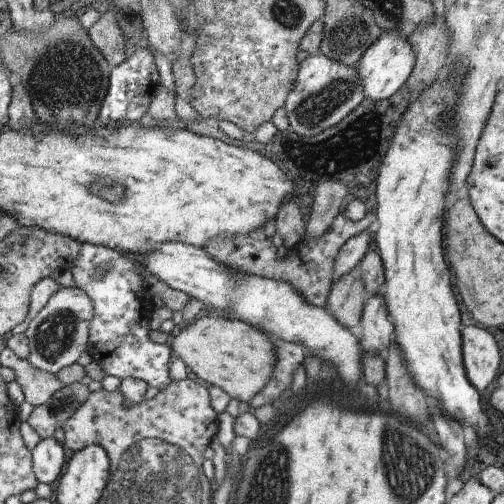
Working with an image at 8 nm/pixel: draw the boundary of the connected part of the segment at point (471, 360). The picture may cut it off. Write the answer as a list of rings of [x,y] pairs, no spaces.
[[[467,326],[460,332],[462,366],[471,387],[481,393],[495,378],[501,364],[499,350],[493,336],[479,326]]]

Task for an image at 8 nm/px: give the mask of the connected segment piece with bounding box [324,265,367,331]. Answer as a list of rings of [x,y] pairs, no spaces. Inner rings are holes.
[[[357,265],[330,286],[324,303],[324,309],[341,327],[353,331],[359,326],[362,309],[367,300],[362,283],[355,274],[356,268]]]

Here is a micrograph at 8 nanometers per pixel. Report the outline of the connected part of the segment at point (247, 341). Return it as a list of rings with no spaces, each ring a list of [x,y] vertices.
[[[213,315],[197,318],[193,324],[188,324],[175,330],[169,337],[168,346],[171,348],[174,358],[181,358],[185,368],[203,382],[211,384],[223,390],[229,398],[239,402],[247,403],[256,396],[268,383],[272,376],[272,369],[275,363],[275,346],[271,340],[261,331],[242,324],[240,321],[221,319]]]

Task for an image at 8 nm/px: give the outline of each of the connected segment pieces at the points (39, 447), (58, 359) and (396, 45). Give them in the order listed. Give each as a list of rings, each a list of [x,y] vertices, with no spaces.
[[[53,437],[41,439],[30,451],[31,469],[37,483],[53,486],[59,478],[61,466],[66,456],[63,446],[57,444]]]
[[[64,288],[55,290],[47,303],[27,324],[25,338],[29,341],[29,357],[26,362],[37,371],[44,371],[51,377],[57,377],[61,368],[69,366],[86,350],[88,327],[92,319],[92,305],[86,293],[80,289]]]
[[[380,34],[380,36],[369,46],[355,65],[358,75],[358,84],[362,89],[363,100],[371,103],[379,103],[391,98],[395,92],[403,88],[411,75],[414,66],[414,47],[406,37],[396,35]]]

